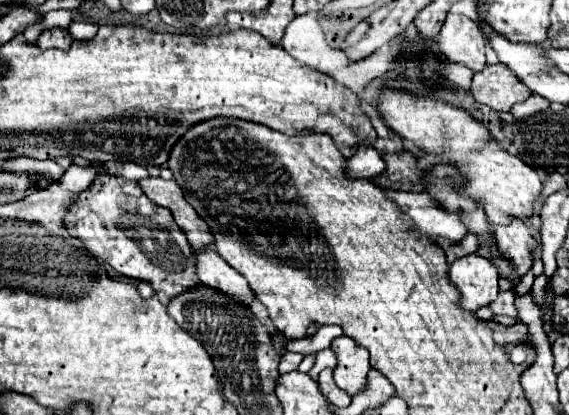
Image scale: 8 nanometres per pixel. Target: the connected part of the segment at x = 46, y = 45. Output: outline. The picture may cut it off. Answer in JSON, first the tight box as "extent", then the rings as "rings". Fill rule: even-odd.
{"extent":[37,28,73,50],"rings":[[[55,28],[55,30],[45,30],[41,32],[41,36],[37,38],[37,46],[41,50],[49,50],[49,48],[59,48],[59,50],[69,50],[73,38],[67,30]]]}

